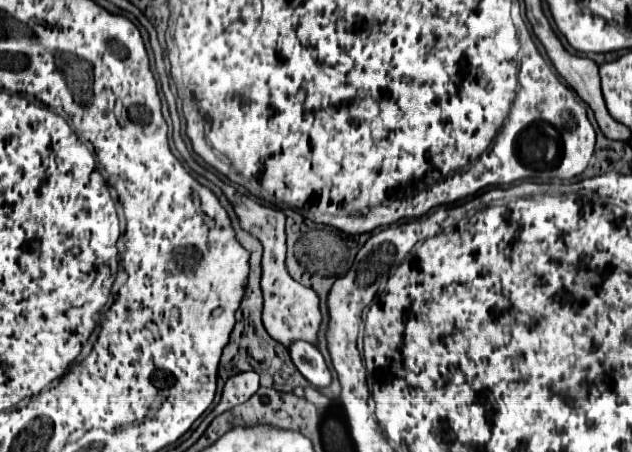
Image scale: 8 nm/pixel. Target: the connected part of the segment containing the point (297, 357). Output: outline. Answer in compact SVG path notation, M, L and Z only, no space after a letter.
M299 341L293 343L289 347L291 359L295 363L295 367L303 373L303 377L317 389L329 387L331 385L331 371L323 359L323 355L319 353L319 349L311 343Z

